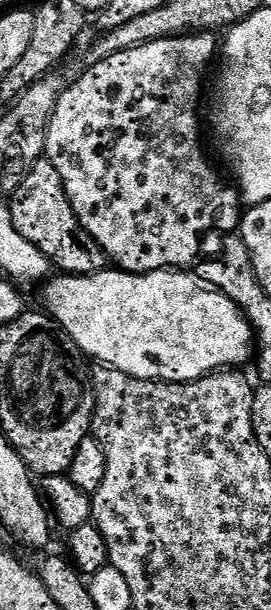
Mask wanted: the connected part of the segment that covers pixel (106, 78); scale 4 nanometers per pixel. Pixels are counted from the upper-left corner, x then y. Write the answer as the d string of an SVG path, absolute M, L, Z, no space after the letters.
M195 31L188 35L170 35L168 39L156 39L150 43L139 43L136 47L127 49L126 51L120 51L115 53L111 57L104 59L102 63L95 63L89 66L86 66L84 70L78 74L77 80L73 82L67 90L59 97L57 102L57 108L55 113L49 119L49 126L45 132L45 153L44 158L47 158L51 161L51 165L55 165L55 170L59 173L59 177L63 181L63 189L67 193L67 197L71 201L71 209L75 209L75 213L79 217L79 221L83 225L83 229L87 229L89 236L96 241L97 244L104 249L108 262L110 264L116 265L120 270L129 271L132 275L146 275L149 271L163 271L166 269L189 269L198 262L199 256L197 254L201 251L201 242L205 239L205 234L214 227L215 230L221 231L220 233L233 233L240 228L243 222L243 200L241 197L240 190L236 186L228 187L227 184L221 180L221 175L216 171L215 168L209 164L209 159L205 156L205 151L201 148L201 123L203 127L203 115L201 111L201 82L205 79L205 70L209 66L214 66L215 56L219 51L219 39L216 34L212 31Z

